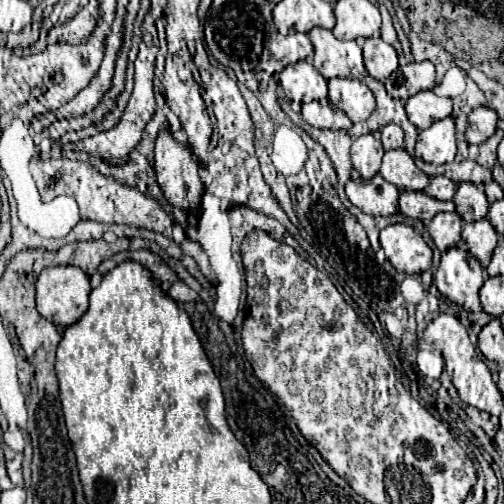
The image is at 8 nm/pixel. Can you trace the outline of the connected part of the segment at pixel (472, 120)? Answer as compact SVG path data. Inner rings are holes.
M486 106L474 108L468 114L466 140L470 144L480 144L480 142L488 140L496 132L496 124L498 124L498 114L492 108L486 108Z

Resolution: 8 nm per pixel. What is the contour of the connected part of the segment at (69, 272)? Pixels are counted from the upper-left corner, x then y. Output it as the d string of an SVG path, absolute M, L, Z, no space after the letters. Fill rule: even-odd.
M52 266L44 268L36 280L36 308L38 312L56 326L74 324L88 310L90 278L78 266Z

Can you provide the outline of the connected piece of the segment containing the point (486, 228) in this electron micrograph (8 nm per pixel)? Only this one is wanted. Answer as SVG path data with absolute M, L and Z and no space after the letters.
M486 218L464 224L464 228L462 228L462 240L468 246L468 252L472 256L476 256L476 260L480 260L480 264L484 268L488 266L488 260L492 258L492 252L496 248L496 238L498 238L498 234Z

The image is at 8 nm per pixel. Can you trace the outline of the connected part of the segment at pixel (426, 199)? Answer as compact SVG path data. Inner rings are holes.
M400 192L400 200L398 200L400 212L408 218L418 218L424 224L428 224L438 212L452 212L454 210L454 202L442 202L436 200L424 192Z

